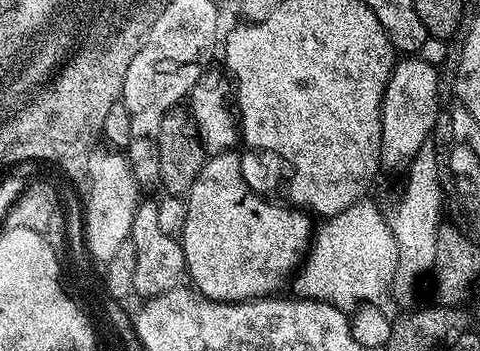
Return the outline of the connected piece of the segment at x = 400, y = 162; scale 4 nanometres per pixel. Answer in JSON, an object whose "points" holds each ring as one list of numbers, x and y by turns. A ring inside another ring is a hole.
{"points":[[402,57,395,62,394,72,382,98,382,167,405,168,420,153,438,123,438,71,422,57]]}

